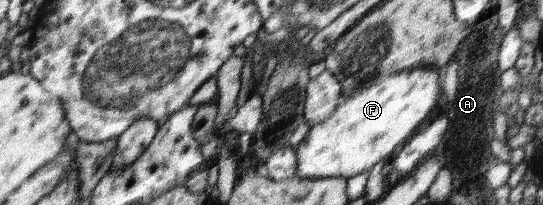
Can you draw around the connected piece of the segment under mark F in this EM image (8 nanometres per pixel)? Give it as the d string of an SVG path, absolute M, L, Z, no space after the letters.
M420 67L388 76L379 76L353 95L345 97L345 101L341 102L327 119L310 125L306 138L294 148L297 160L295 177L299 179L337 176L349 178L355 177L358 173L370 171L379 159L393 153L393 147L406 143L405 139L410 139L411 133L415 135L415 129L423 123L423 119L429 117L439 97L441 97L439 75L437 75L437 69L433 71L432 67Z

